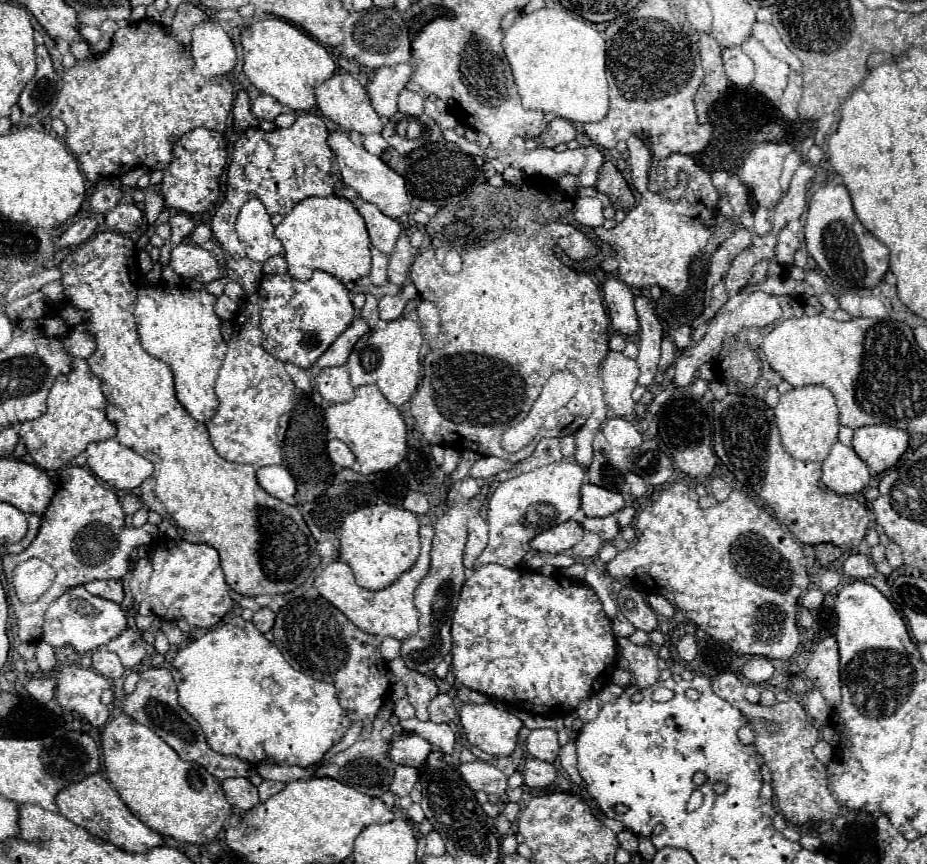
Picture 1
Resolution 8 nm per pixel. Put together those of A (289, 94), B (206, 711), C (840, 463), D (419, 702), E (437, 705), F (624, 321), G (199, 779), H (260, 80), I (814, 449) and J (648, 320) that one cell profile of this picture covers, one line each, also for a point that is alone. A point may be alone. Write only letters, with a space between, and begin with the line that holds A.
A H
B
C
D
E
F
G
I
J

